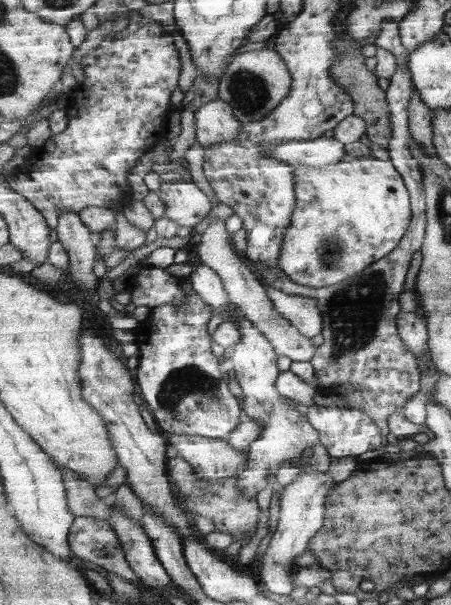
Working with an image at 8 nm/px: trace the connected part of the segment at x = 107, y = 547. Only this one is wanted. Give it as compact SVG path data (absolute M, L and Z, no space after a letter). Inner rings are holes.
M77 517L70 531L69 543L78 559L93 562L132 585L140 586L137 572L126 560L120 537L107 520Z

